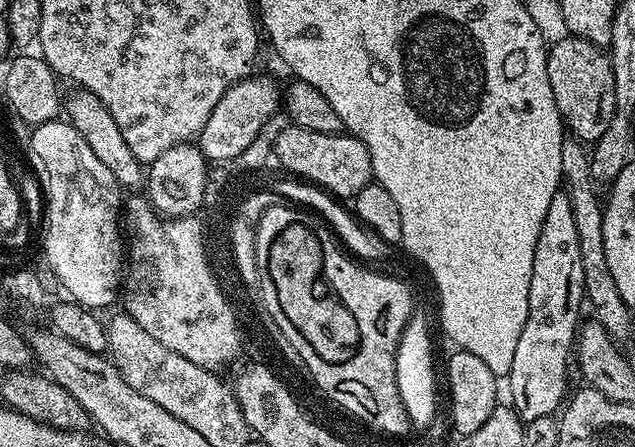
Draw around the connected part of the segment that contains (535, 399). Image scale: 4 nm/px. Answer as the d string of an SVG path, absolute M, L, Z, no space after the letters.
M557 192L550 200L542 220L538 244L534 248L526 324L522 324L522 336L518 336L518 348L514 348L514 364L510 364L510 372L506 376L508 390L512 393L510 405L523 423L555 415L569 393L568 362L570 366L570 351L581 321L576 297L579 299L583 293L578 228L574 228L570 200L562 192Z

